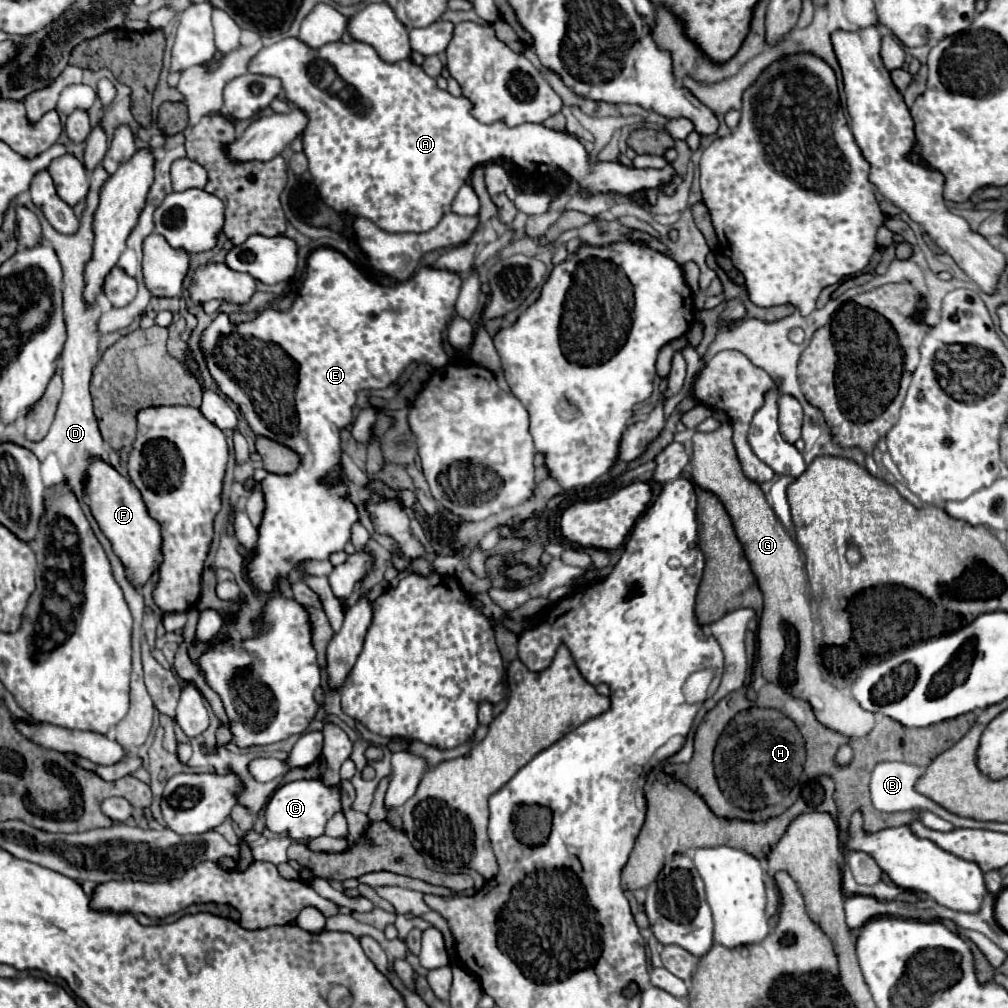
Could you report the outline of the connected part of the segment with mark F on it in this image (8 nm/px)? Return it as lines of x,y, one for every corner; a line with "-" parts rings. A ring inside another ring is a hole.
99,456
89,458
89,474
85,478
85,498
83,502
89,506
93,518
97,520
101,532
113,546
115,556
121,560
125,568
125,576
131,586
141,590
151,574
163,562
161,554
161,526
155,522
143,504
139,490
131,484
129,478
121,476
111,464
107,464

